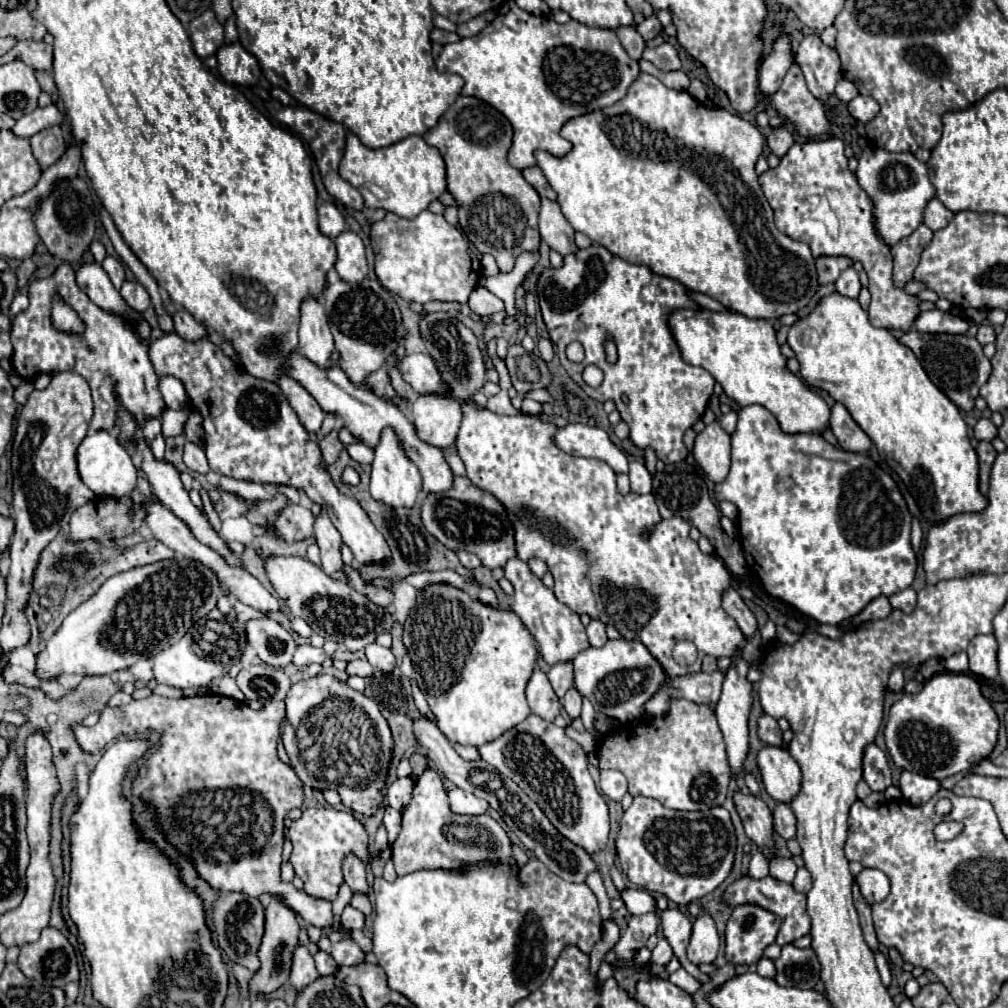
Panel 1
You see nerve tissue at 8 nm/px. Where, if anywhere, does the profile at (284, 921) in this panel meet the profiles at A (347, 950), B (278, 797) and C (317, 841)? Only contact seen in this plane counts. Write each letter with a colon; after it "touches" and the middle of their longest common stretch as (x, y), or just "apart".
A: apart
B: touches (288, 906)
C: apart

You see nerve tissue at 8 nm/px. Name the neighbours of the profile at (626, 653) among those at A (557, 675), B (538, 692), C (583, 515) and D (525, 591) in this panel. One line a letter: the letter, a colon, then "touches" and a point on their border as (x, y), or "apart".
A: touches (573, 672)
B: apart
C: touches (649, 652)
D: touches (579, 653)

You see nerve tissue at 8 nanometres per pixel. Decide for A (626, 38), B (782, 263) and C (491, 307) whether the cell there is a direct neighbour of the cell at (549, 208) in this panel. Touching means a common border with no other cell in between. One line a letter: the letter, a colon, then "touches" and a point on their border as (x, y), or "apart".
A: apart
B: touches (564, 216)
C: apart

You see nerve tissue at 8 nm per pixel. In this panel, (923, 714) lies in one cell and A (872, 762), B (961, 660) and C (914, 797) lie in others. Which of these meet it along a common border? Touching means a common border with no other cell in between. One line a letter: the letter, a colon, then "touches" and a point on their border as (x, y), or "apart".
A: touches (886, 752)
B: touches (956, 672)
C: touches (922, 774)

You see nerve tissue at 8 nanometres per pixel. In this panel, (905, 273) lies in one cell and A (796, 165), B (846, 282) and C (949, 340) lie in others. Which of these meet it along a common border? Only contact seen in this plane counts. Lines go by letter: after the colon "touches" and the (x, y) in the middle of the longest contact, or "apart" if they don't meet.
A: touches (891, 271)
B: apart
C: apart

